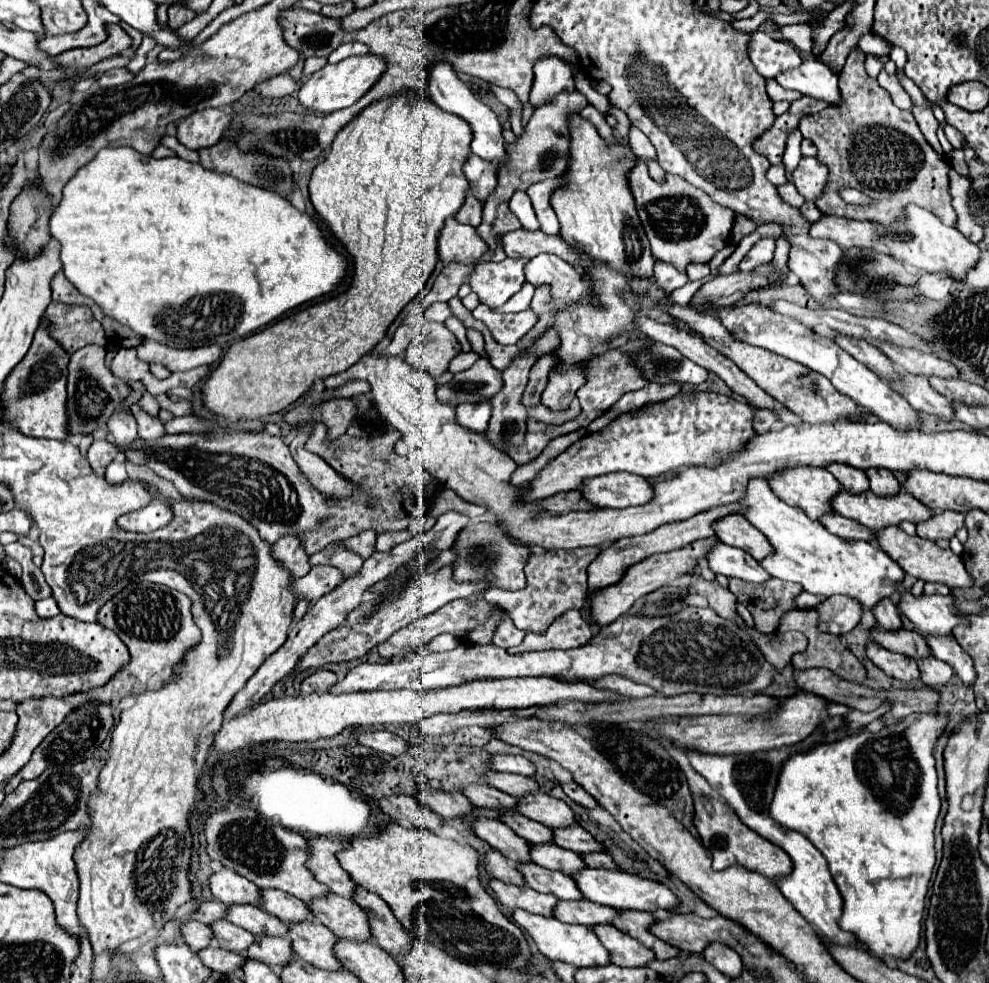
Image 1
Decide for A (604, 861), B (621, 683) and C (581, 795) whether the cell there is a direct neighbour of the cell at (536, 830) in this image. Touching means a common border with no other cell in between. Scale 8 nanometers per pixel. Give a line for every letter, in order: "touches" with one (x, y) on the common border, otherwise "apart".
A: apart
B: apart
C: apart

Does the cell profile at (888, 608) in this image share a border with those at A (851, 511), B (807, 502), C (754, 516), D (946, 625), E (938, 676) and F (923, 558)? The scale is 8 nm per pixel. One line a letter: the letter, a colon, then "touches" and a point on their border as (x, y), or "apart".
A: apart
B: apart
C: touches (879, 601)
D: touches (897, 607)
E: apart
F: apart

